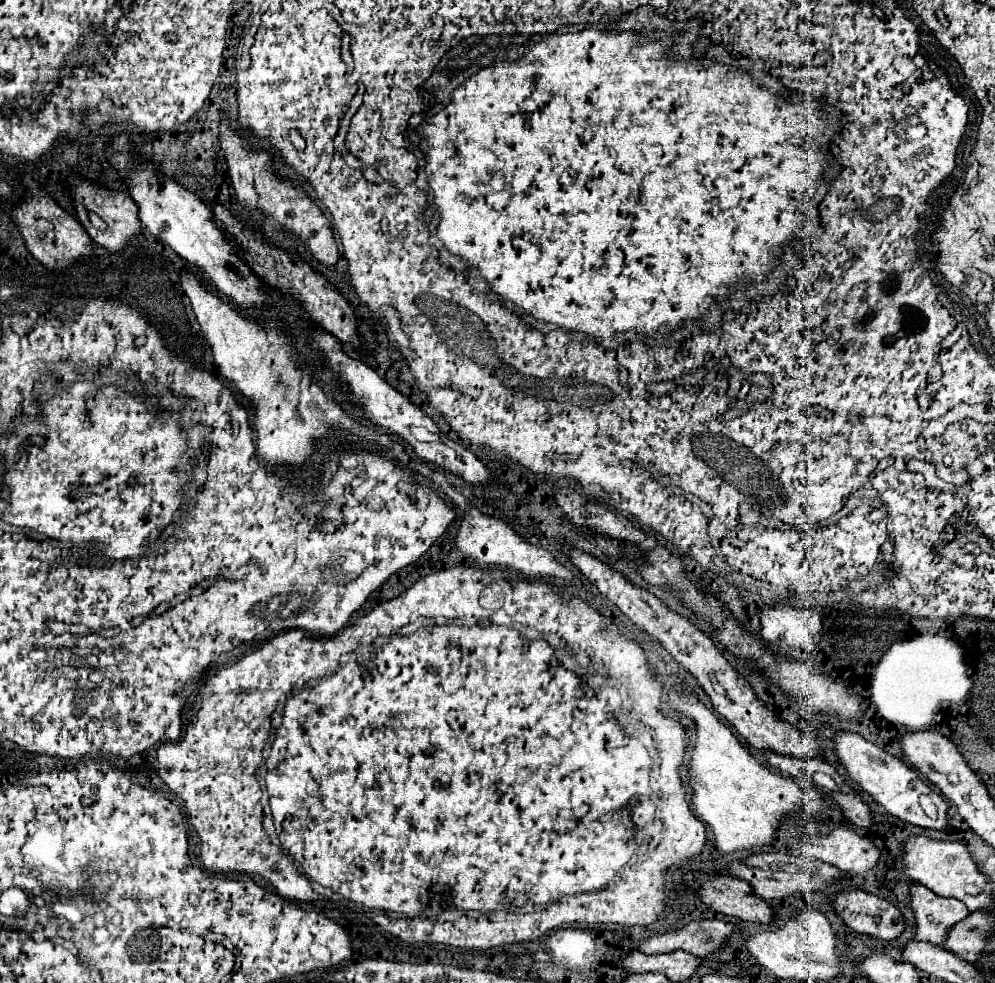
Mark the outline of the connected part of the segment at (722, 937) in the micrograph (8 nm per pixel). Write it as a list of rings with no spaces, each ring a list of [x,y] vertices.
[[[700,919],[684,925],[682,929],[672,929],[668,933],[648,937],[638,945],[638,949],[646,955],[658,955],[682,949],[696,957],[704,957],[716,951],[732,933],[734,933],[732,923],[724,923],[718,919]]]

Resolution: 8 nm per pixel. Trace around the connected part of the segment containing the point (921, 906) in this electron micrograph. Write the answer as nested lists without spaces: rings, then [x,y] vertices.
[[[910,883],[910,909],[914,913],[914,933],[920,941],[944,943],[948,929],[968,915],[966,905],[952,897],[938,897],[922,883]]]

